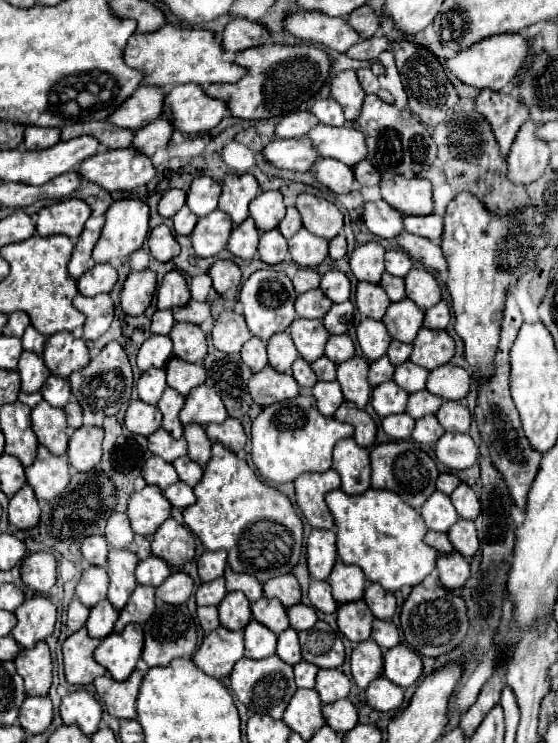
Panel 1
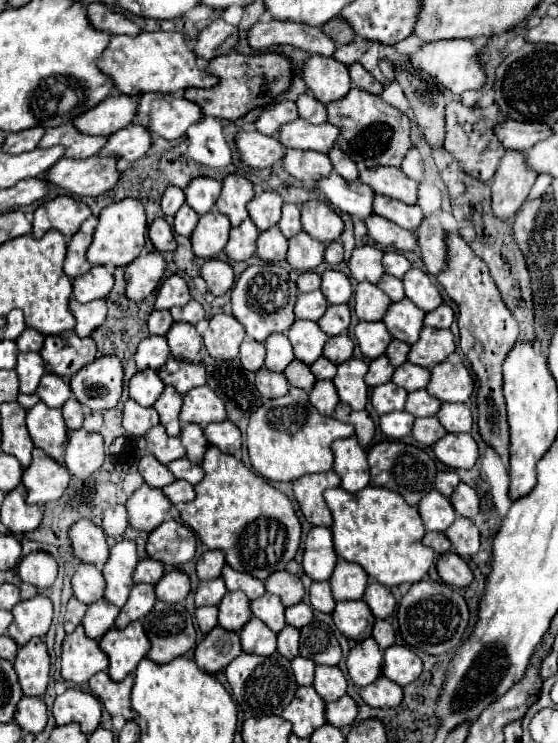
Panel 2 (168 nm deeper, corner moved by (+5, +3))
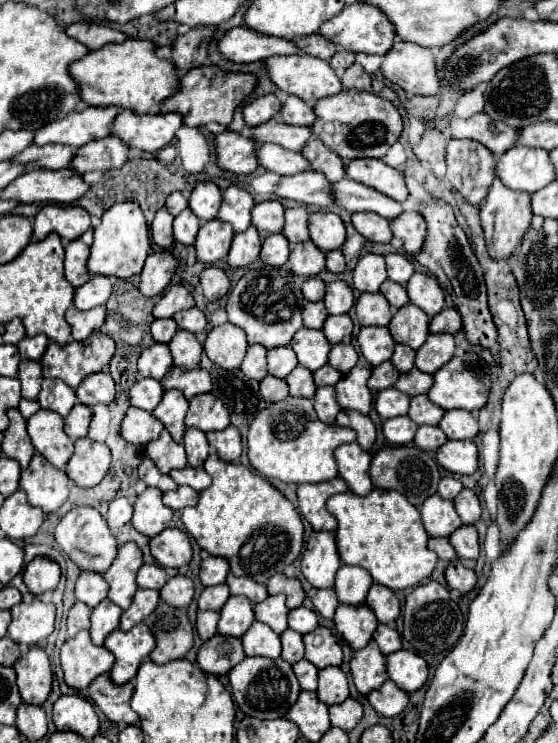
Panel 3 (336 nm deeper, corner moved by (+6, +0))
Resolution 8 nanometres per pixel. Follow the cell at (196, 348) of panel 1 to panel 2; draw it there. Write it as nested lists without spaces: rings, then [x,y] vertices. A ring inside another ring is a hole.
[[[173,323],[167,341],[171,347],[171,355],[181,361],[197,361],[199,349],[201,349],[201,335],[191,323]]]

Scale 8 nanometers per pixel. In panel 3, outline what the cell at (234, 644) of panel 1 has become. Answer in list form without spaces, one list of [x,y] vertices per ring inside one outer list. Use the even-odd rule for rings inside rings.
[[[216,634],[198,650],[198,666],[214,676],[228,674],[240,660],[244,660],[242,642],[232,636]]]

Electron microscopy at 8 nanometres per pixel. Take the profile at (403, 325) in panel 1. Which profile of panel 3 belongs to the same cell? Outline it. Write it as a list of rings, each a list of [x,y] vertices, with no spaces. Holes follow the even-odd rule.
[[[406,304],[404,308],[394,312],[394,318],[388,328],[394,342],[406,344],[418,350],[426,342],[426,336],[430,334],[428,324],[430,324],[430,318],[418,306]]]

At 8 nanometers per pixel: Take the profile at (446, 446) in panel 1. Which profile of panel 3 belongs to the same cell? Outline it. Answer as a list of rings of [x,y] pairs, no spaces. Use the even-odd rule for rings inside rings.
[[[448,440],[438,448],[438,464],[454,474],[474,474],[478,470],[478,448],[472,440]]]

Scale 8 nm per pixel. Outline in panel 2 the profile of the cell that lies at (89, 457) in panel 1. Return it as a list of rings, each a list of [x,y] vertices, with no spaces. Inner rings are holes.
[[[75,429],[69,433],[69,443],[65,449],[65,465],[69,473],[77,479],[87,479],[103,463],[103,437],[99,433],[89,433],[85,429]]]

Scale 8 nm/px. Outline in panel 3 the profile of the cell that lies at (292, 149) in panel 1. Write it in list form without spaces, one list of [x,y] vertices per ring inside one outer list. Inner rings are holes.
[[[218,132],[214,136],[214,152],[220,170],[232,174],[252,174],[258,168],[256,142],[252,142],[252,138],[240,136],[238,132]]]

